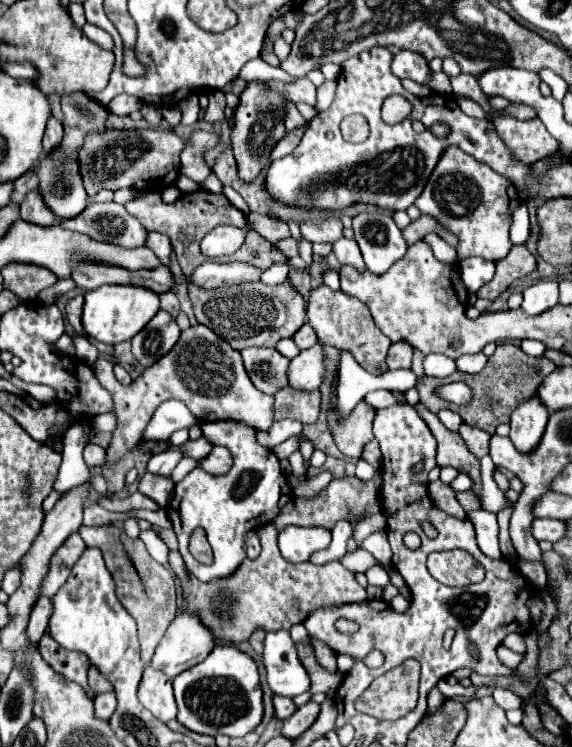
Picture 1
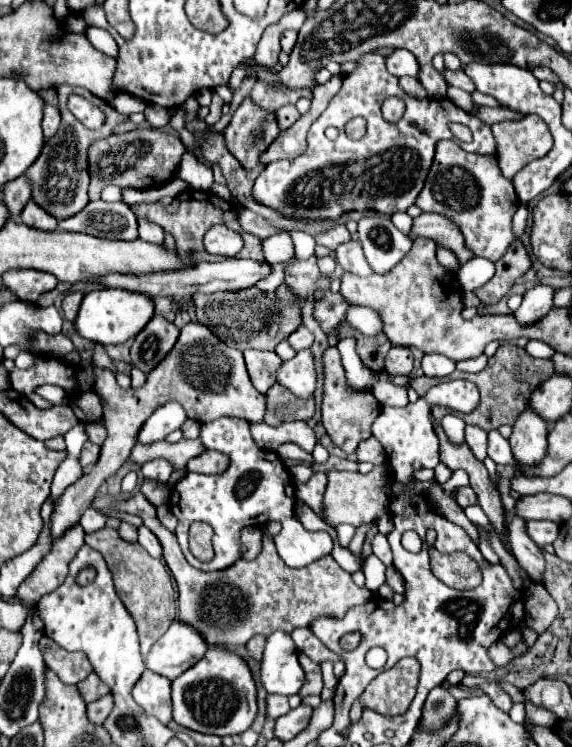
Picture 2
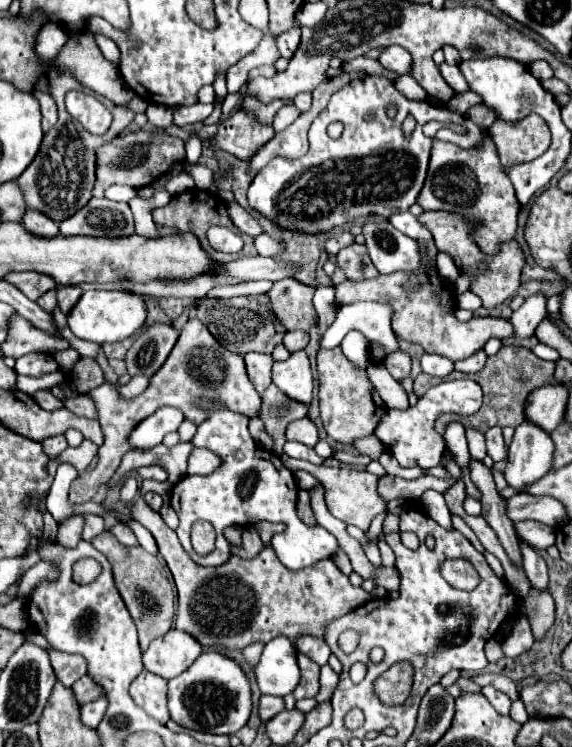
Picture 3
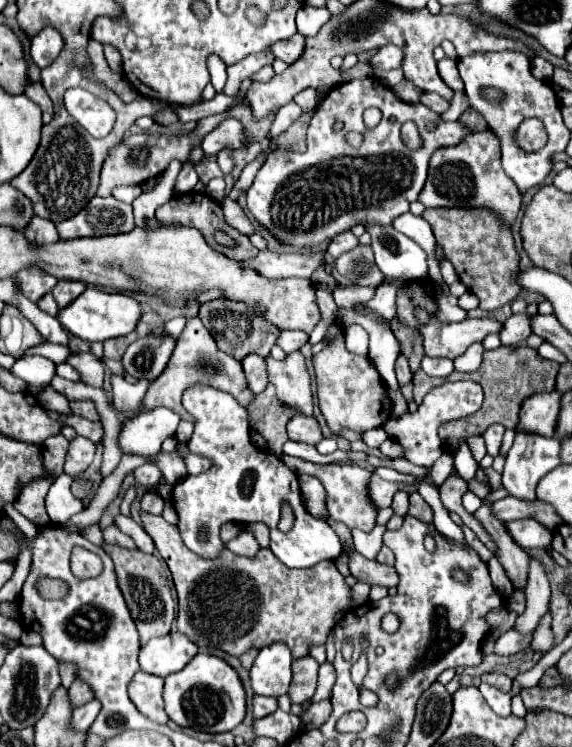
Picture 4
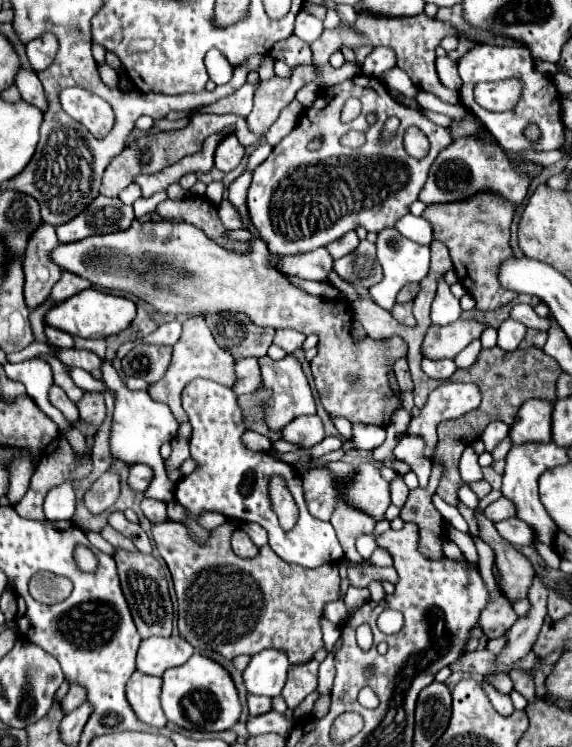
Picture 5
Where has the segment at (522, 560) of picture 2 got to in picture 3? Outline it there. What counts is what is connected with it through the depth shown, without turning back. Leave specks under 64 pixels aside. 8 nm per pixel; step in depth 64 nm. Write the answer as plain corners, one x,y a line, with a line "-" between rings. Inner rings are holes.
522,544
520,550
522,550
522,556
524,556
524,572
526,572
528,580
530,580
530,586
534,590
538,590
538,592
546,592
548,590
546,562
540,558
540,554
534,548
530,548
526,544

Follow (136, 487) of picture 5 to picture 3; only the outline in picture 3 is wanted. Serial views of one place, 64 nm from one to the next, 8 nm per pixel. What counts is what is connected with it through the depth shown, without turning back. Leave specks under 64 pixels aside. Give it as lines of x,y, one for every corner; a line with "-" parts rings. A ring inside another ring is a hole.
144,466
144,468
138,468
136,472
138,472
138,476
140,476
142,480
152,478
152,480
160,480
160,482
164,482
164,480
168,478
168,474
164,472
164,468
160,468
160,466

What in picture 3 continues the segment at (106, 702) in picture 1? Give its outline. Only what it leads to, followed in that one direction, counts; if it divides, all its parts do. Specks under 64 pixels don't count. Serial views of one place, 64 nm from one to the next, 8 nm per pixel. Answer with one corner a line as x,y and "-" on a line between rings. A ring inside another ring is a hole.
100,698
100,700
94,700
94,702
88,702
86,706
80,708
80,720
84,726
90,726
90,728
96,728
96,724
100,724
102,716
106,712
106,700

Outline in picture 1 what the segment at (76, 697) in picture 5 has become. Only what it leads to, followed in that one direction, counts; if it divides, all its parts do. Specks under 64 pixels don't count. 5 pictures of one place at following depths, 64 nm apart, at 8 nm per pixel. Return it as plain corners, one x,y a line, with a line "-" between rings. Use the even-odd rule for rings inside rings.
92,666
90,672
88,672
88,686
92,688
92,692
98,696
102,692
110,692
112,686
108,684
108,680
104,680
104,676
100,676
100,672

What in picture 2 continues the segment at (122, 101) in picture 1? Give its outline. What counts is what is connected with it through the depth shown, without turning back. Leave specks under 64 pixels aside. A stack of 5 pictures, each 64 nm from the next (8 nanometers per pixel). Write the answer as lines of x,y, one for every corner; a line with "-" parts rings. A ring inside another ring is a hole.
128,93
119,94
110,104
118,112
127,116
133,113
143,113
147,106
147,102

